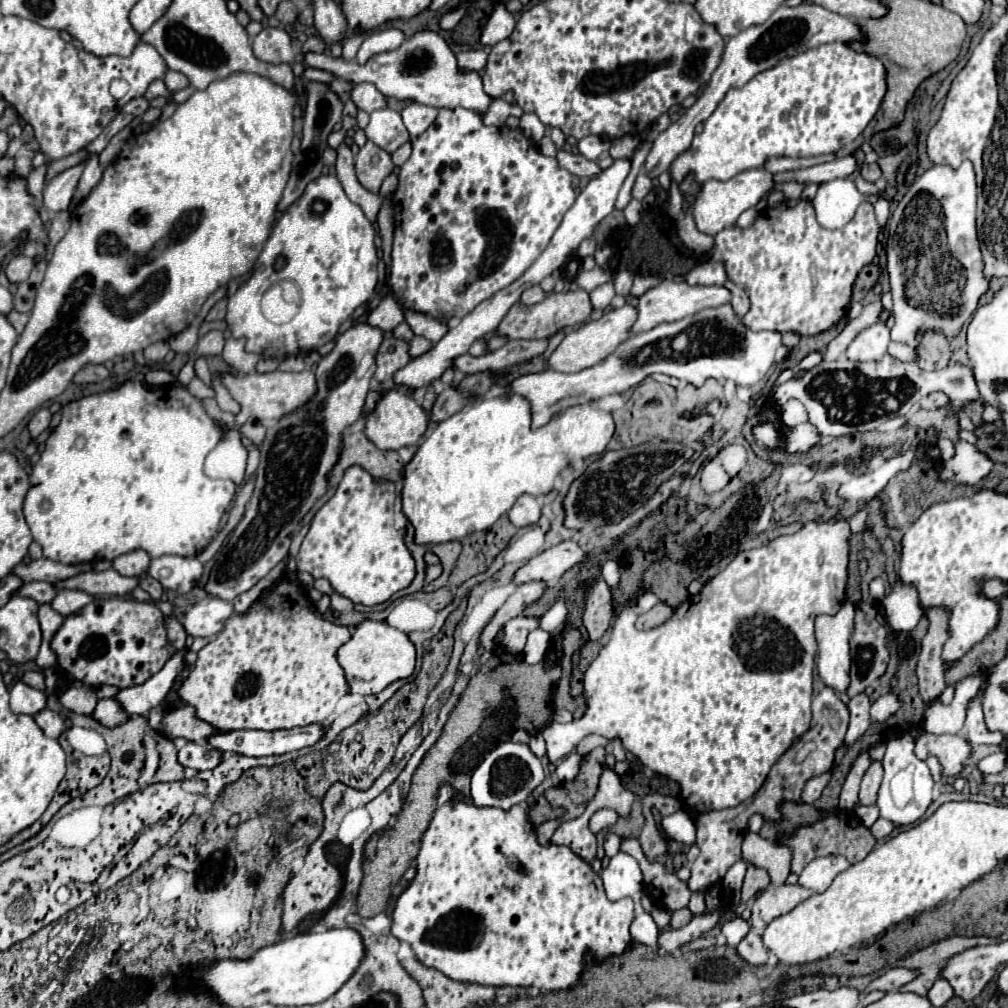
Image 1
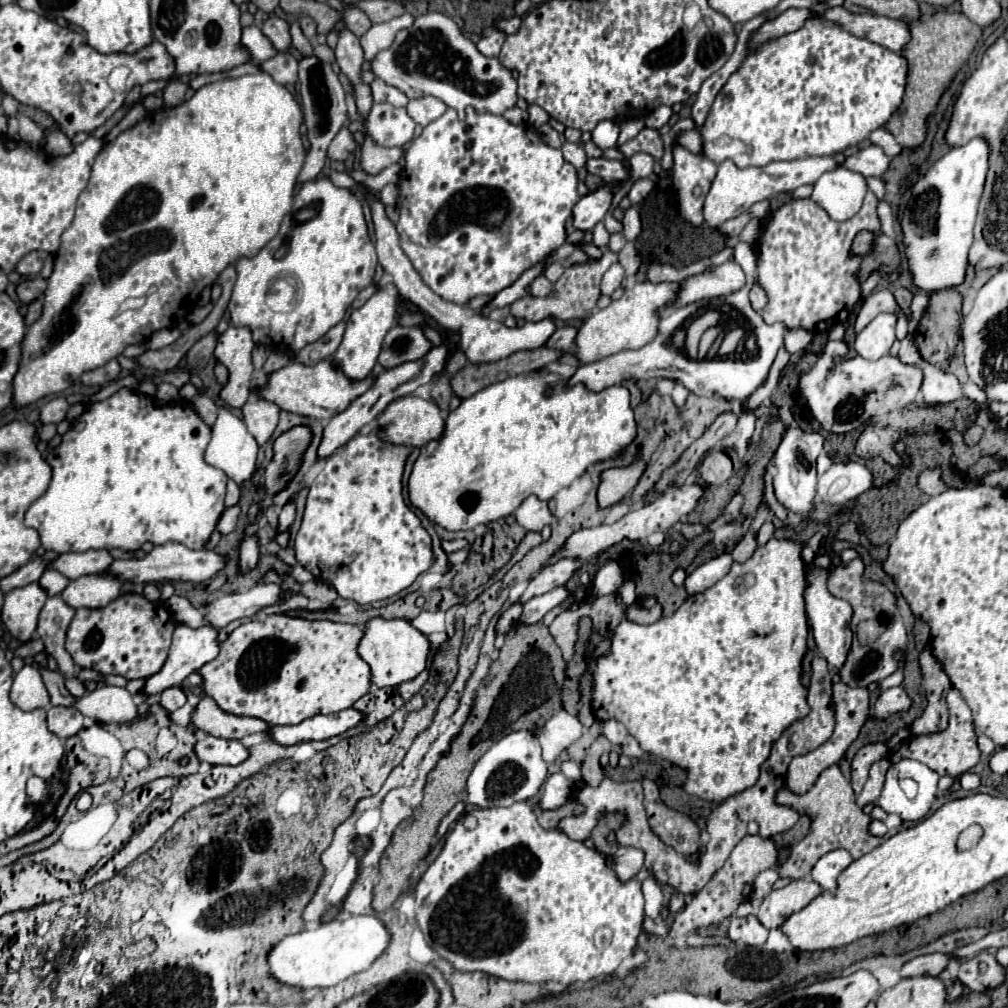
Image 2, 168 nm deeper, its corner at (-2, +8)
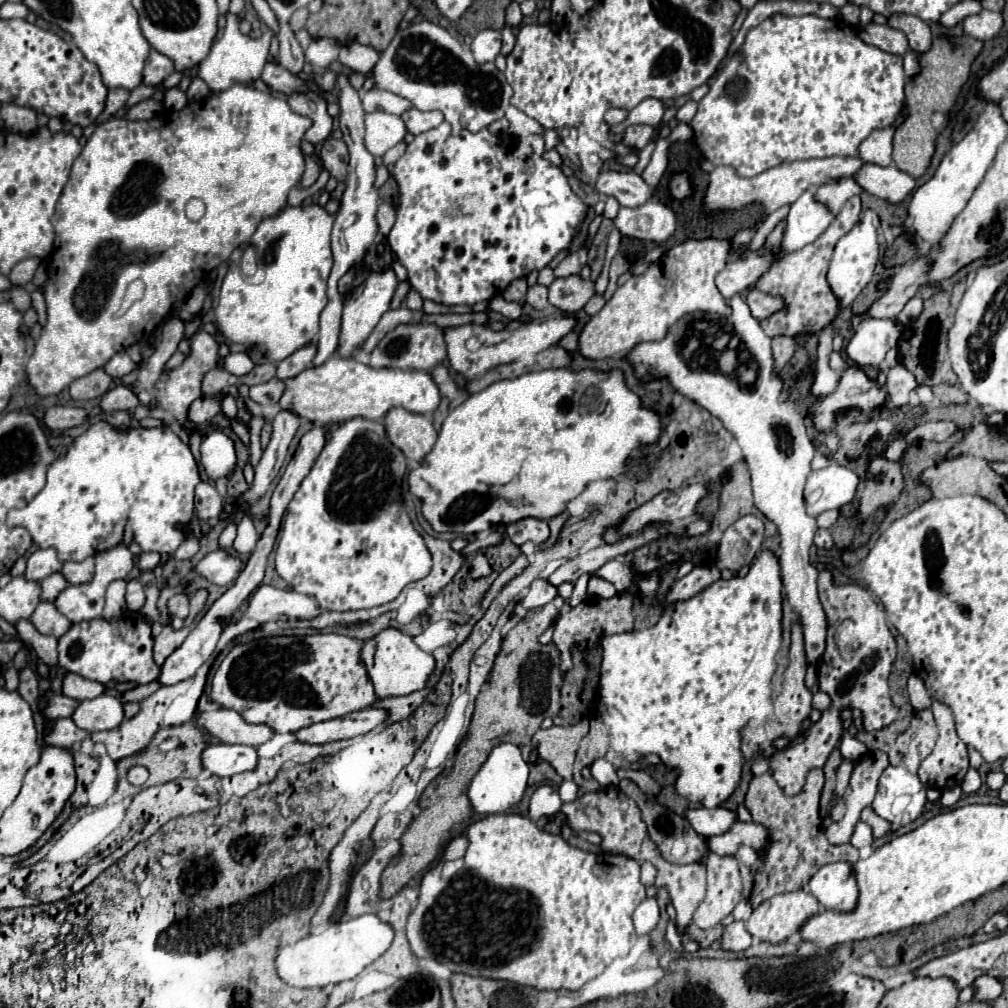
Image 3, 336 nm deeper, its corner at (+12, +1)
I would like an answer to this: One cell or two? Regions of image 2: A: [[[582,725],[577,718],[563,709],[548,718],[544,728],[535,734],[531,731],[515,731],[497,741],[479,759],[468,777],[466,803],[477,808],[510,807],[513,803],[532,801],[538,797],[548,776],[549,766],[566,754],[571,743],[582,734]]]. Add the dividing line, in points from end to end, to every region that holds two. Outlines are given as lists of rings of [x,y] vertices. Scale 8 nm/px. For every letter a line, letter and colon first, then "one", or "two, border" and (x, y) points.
A: two, border (537, 734), (541, 757), (549, 765)

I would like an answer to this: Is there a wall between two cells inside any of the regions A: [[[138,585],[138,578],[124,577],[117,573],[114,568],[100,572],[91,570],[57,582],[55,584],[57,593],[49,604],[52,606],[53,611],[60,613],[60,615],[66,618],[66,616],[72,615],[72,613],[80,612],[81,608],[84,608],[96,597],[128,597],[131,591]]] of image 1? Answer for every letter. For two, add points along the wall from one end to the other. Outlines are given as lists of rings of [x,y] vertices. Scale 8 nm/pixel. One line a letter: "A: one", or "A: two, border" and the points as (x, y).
A: two, border (57, 590), (60, 588), (83, 590), (94, 597)

